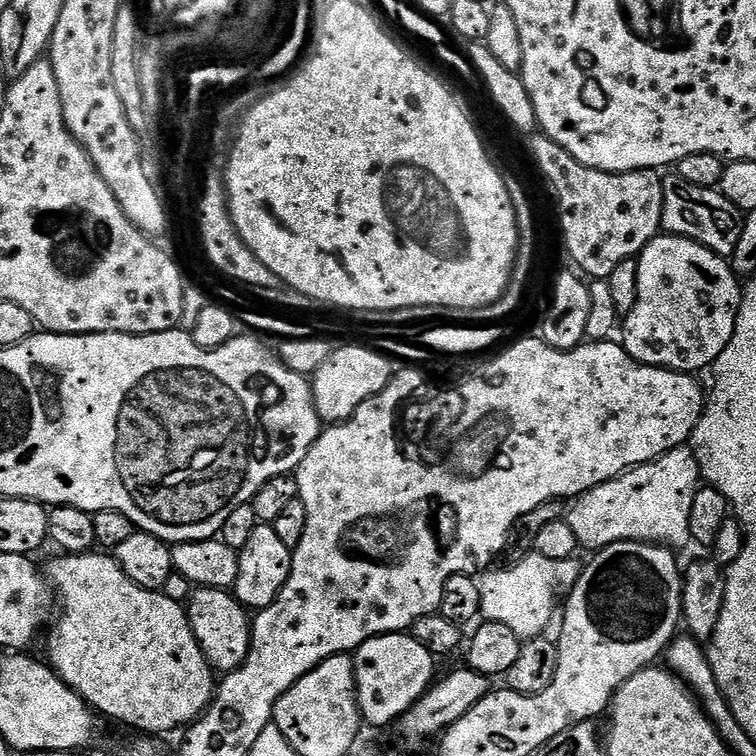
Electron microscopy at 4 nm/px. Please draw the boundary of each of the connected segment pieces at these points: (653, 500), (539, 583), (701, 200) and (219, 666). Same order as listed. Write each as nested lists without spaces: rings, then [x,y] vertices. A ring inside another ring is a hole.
[[[691,447],[675,448],[648,464],[629,468],[610,482],[599,484],[584,495],[575,497],[573,504],[576,505],[566,513],[566,519],[570,530],[574,530],[574,538],[581,549],[599,550],[623,540],[641,540],[644,544],[665,546],[689,543],[690,506],[694,503],[694,494],[701,484],[700,467]]]
[[[533,551],[529,556],[524,556],[517,562],[513,568],[500,568],[488,570],[479,577],[480,585],[480,616],[484,620],[493,620],[494,622],[502,622],[502,626],[510,626],[510,630],[514,630],[514,634],[518,634],[521,642],[532,640],[536,636],[545,635],[548,623],[552,620],[552,615],[557,615],[558,600],[556,604],[556,592],[567,594],[572,591],[572,587],[576,584],[576,580],[580,576],[582,567],[581,561],[573,558],[570,560],[555,560],[554,558],[542,558],[542,554]]]
[[[675,174],[665,175],[664,182],[664,201],[662,202],[662,228],[665,233],[674,236],[684,236],[688,240],[698,242],[706,246],[714,254],[725,258],[731,258],[734,250],[738,246],[738,238],[742,238],[742,213],[729,202],[717,189],[703,188],[702,186],[690,186],[686,178]]]
[[[196,588],[186,601],[190,630],[217,673],[227,674],[242,666],[252,645],[252,620],[245,608],[231,591],[222,588]]]

